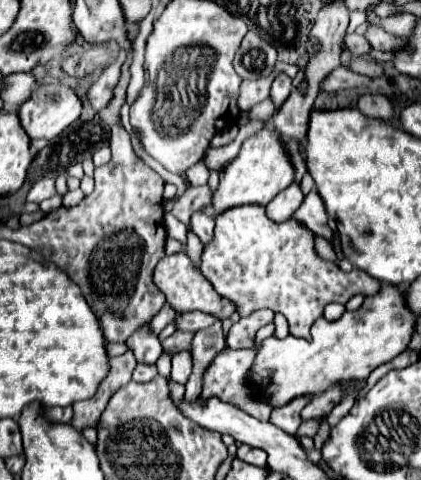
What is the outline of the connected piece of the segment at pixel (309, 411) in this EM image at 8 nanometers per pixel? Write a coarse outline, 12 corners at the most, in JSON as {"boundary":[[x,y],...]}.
{"boundary":[[341,388],[317,394],[303,408],[301,418],[327,416],[341,400]]}

